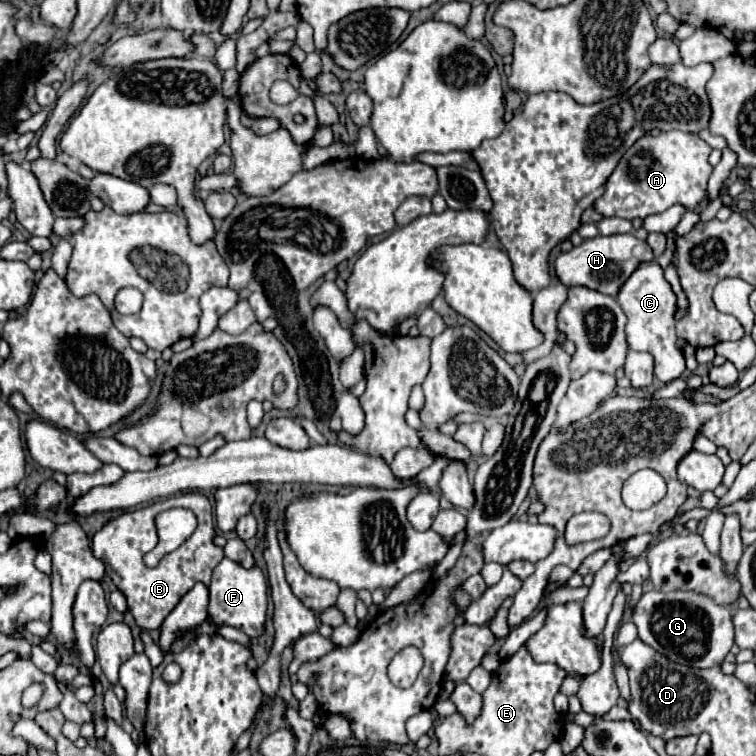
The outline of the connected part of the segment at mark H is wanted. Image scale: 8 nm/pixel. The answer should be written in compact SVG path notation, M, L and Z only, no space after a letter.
M627 233L627 235L585 239L579 247L573 247L569 253L561 253L555 259L555 271L559 281L567 287L583 285L583 287L591 287L595 291L615 297L619 289L623 287L623 283L631 277L631 273L645 261L653 261L651 247L645 241Z

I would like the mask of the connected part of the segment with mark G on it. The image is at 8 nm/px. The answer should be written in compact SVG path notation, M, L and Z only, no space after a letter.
M657 591L641 595L633 609L633 623L639 629L639 639L665 655L667 659L687 667L713 667L721 663L733 645L731 609L713 601L713 597L697 591Z

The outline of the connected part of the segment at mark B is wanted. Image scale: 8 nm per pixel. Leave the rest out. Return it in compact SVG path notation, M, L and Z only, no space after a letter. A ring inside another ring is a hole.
M183 493L183 495L167 497L163 501L155 501L153 505L143 507L143 509L135 509L135 511L123 513L117 519L105 523L103 529L95 533L95 537L91 541L91 549L93 549L93 555L99 561L105 563L105 573L111 577L115 587L125 593L127 605L129 605L131 615L135 617L135 623L143 631L153 631L153 629L161 627L165 617L175 609L175 605L181 601L181 597L195 583L201 581L203 585L209 585L213 567L225 557L223 549L213 543L213 537L215 537L213 509L211 509L207 497L201 495L201 493ZM171 507L187 507L187 509L191 509L197 515L199 525L197 525L195 533L181 547L177 547L175 551L163 555L163 559L159 561L157 567L153 567L153 569L145 567L143 565L143 555L149 549L141 551L143 545L139 543L139 537L147 535L147 537L153 539L153 543L149 539L147 545L155 545L157 537L155 537L155 531L153 531L155 529L153 519L155 519L157 513L161 513L165 509L171 509ZM141 529L149 529L149 531L141 531Z

